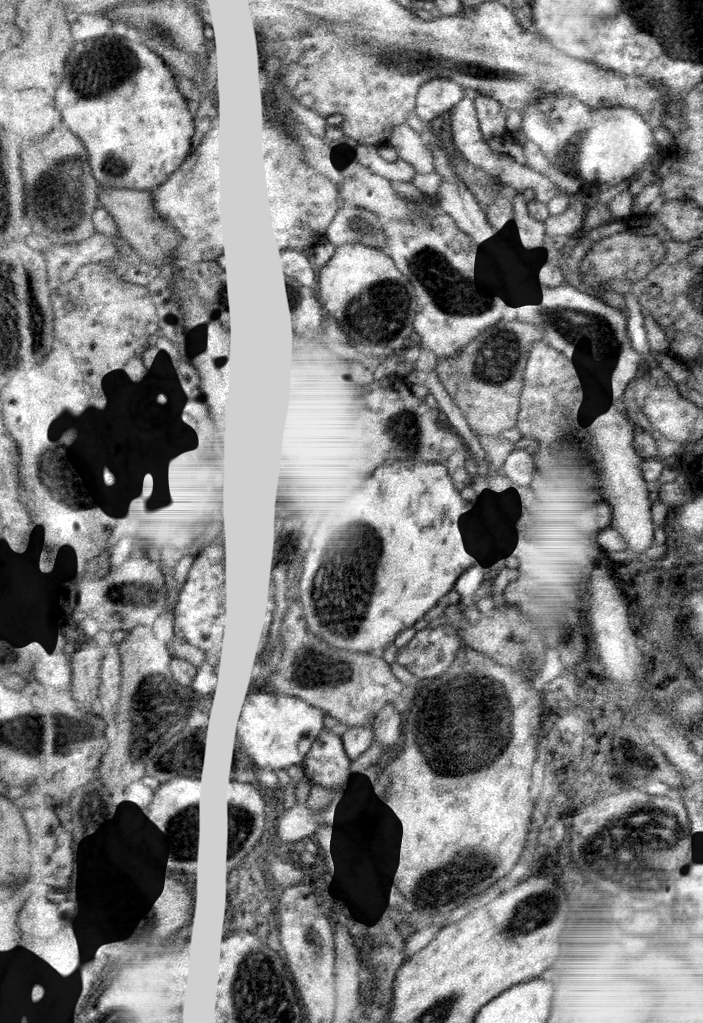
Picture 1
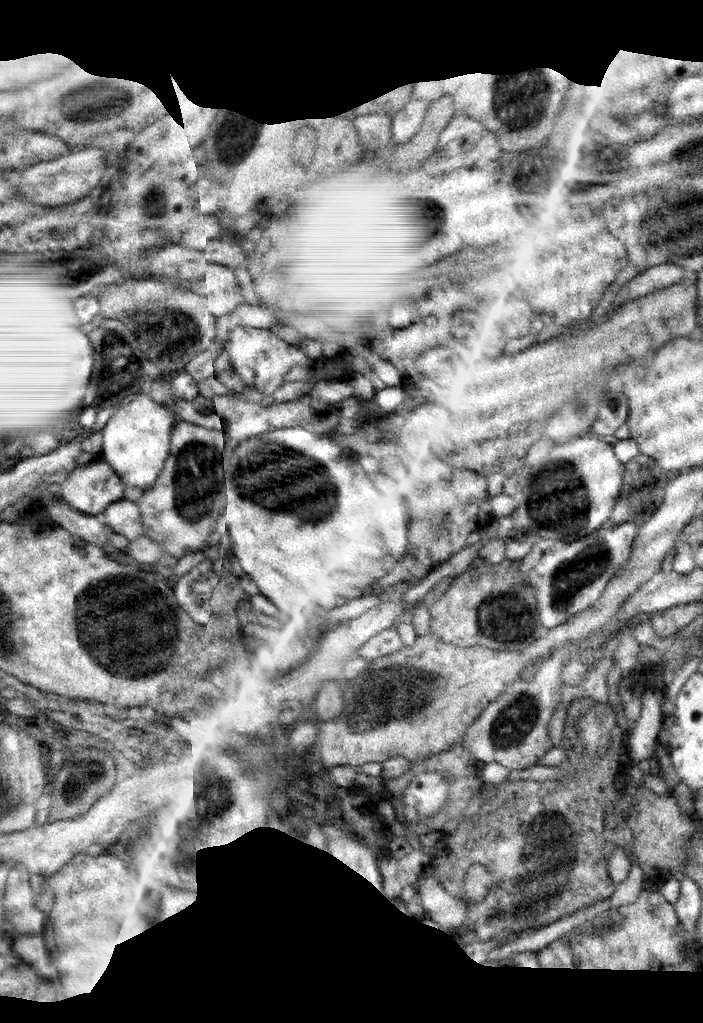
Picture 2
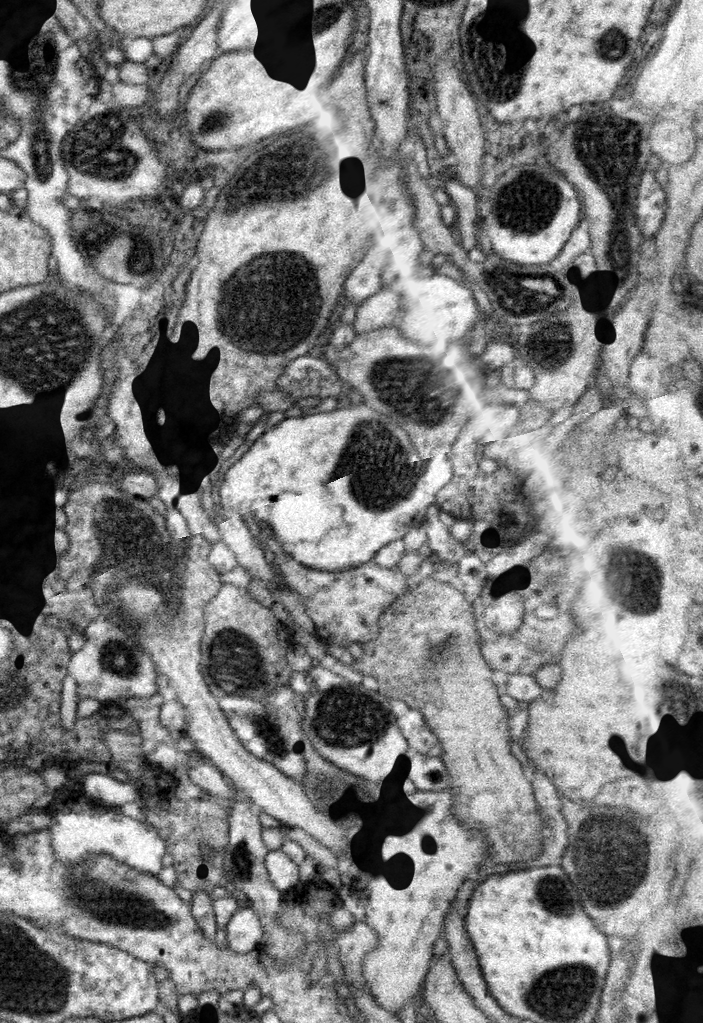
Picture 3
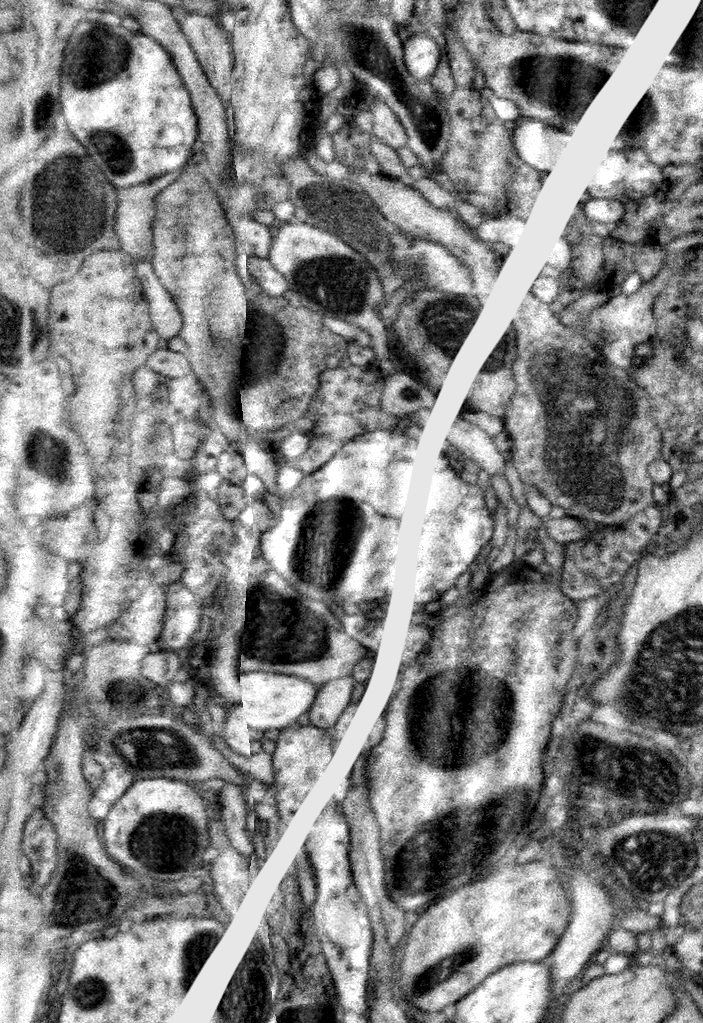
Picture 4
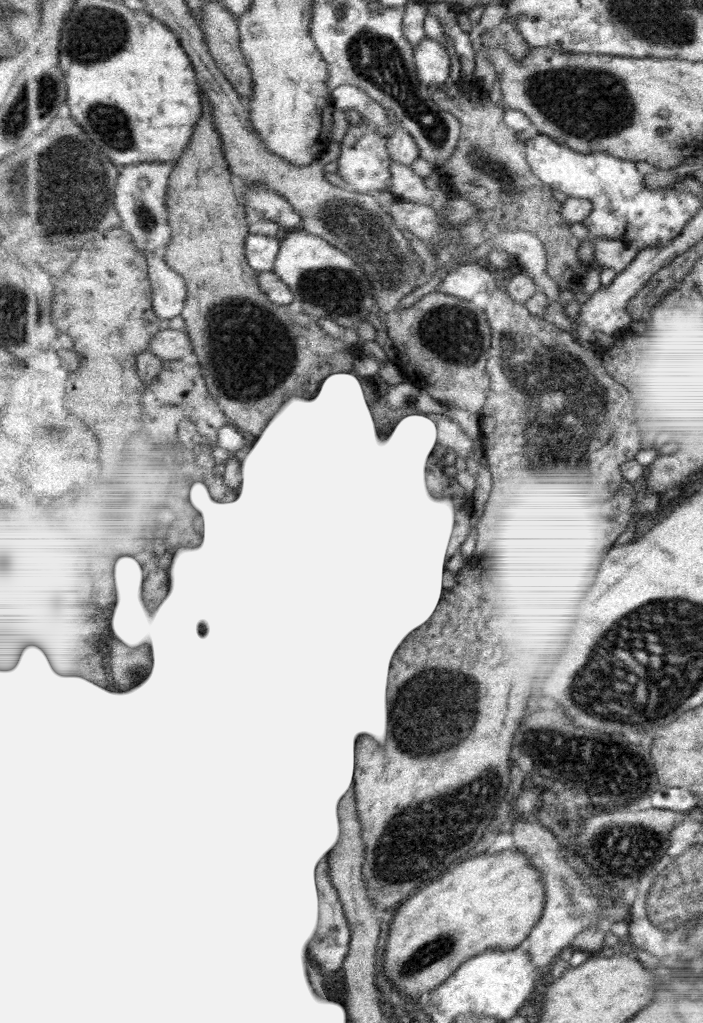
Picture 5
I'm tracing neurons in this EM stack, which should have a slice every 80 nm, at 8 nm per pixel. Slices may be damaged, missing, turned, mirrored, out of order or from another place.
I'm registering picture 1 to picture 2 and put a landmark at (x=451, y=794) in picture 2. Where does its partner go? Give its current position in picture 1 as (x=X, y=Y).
(x=670, y=392)

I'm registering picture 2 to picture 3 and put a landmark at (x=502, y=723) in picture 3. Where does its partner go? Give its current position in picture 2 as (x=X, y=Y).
(x=556, y=339)

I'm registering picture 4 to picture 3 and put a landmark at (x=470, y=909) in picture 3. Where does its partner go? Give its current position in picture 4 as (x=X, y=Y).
(x=198, y=135)

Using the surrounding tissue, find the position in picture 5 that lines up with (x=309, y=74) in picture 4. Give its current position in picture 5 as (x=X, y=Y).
(x=325, y=89)

